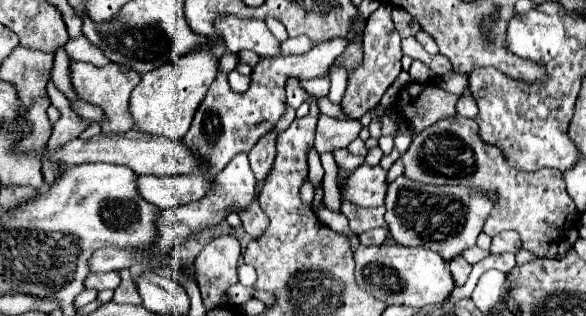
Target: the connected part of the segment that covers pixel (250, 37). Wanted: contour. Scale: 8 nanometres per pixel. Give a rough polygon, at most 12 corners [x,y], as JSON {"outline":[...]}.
{"outline":[[217,20],[229,52],[279,56],[277,38],[261,20]]}

